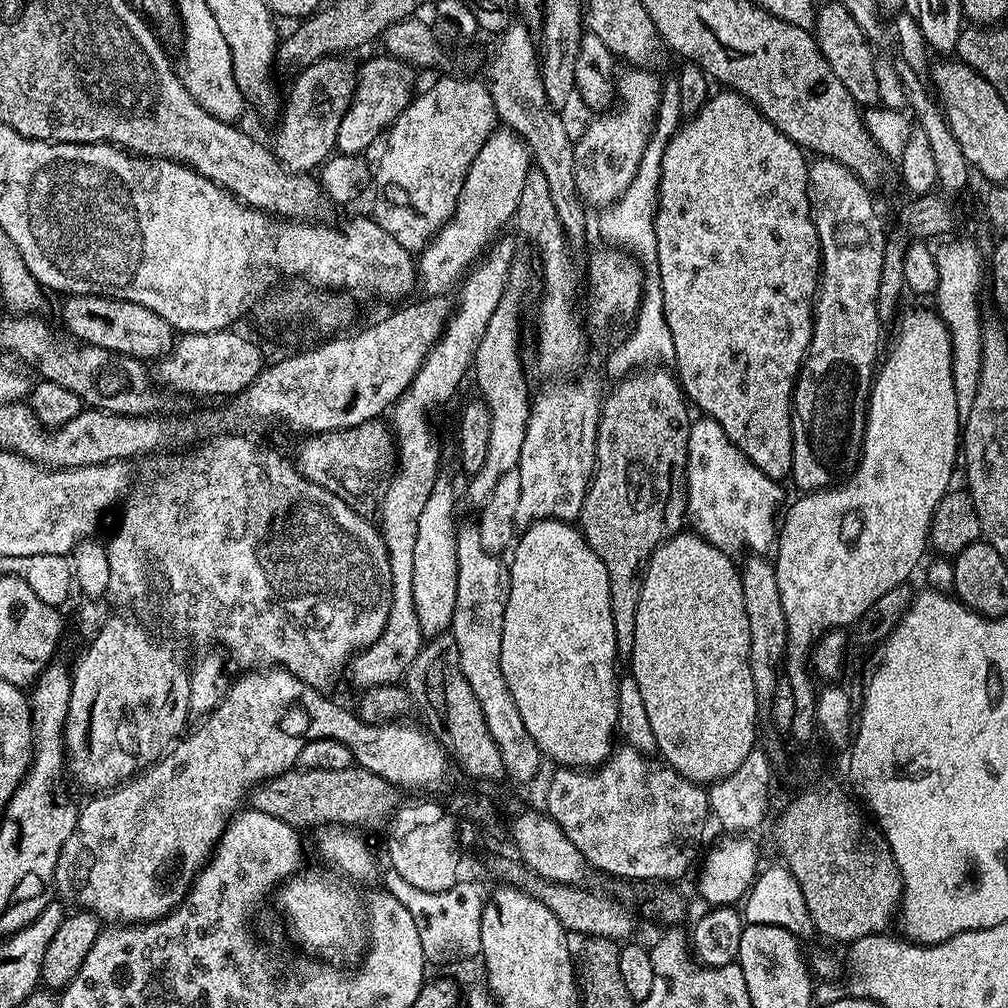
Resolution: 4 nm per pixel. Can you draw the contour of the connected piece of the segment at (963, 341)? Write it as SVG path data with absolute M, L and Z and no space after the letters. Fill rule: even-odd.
M975 239L950 240L945 244L935 245L935 260L937 262L937 286L934 293L935 311L939 312L942 322L947 326L952 339L952 373L954 374L954 395L958 397L958 414L962 418L970 414L970 406L974 406L974 394L978 394L978 382L982 370L982 330L984 324L980 320L980 287L986 284L986 260Z

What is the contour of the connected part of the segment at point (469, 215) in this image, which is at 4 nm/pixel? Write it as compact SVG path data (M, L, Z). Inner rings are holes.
M497 130L492 133L490 138L486 138L482 150L478 150L474 162L470 162L470 170L464 176L462 190L458 194L458 202L454 206L452 216L437 230L435 236L423 245L422 251L419 253L421 256L418 256L418 280L421 285L424 283L423 295L425 297L447 293L449 291L447 288L452 283L455 285L472 266L473 258L479 257L493 241L493 238L501 235L500 227L507 220L511 221L516 215L516 203L522 194L522 186L526 181L528 169L533 167L533 164L533 153L515 132Z

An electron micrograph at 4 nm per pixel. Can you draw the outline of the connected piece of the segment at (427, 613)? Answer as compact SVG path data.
M444 474L437 475L433 489L426 500L422 511L418 516L417 537L414 542L413 557L413 589L415 613L418 614L420 629L427 637L447 631L451 627L454 602L457 601L457 544L456 530L458 527L456 520L456 488L444 477Z

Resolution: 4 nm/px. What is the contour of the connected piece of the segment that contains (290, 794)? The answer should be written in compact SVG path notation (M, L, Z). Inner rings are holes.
M354 764L344 770L308 770L291 768L255 785L248 794L249 805L260 813L281 818L288 825L298 829L320 828L325 824L339 824L341 827L381 827L396 810L399 791L380 775Z

